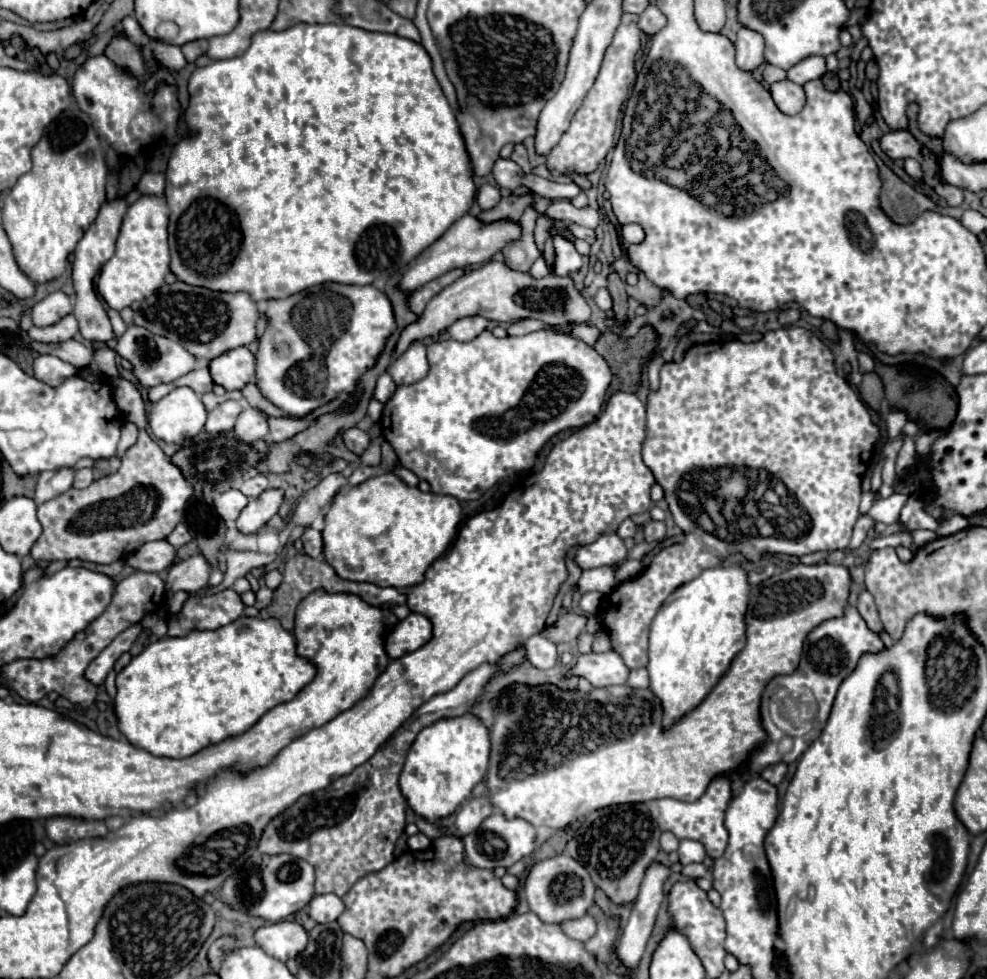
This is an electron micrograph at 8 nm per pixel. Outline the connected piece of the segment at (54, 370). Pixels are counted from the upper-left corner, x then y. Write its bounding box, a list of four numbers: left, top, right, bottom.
[33,354,77,386]

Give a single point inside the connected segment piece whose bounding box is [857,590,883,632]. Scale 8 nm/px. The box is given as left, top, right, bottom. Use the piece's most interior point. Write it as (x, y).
(865, 605)

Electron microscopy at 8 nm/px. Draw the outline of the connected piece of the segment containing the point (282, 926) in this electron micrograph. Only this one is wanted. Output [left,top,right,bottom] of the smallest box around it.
[255,922,307,962]

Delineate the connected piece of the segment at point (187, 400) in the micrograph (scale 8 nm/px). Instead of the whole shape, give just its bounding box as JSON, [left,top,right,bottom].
[149,388,207,444]

